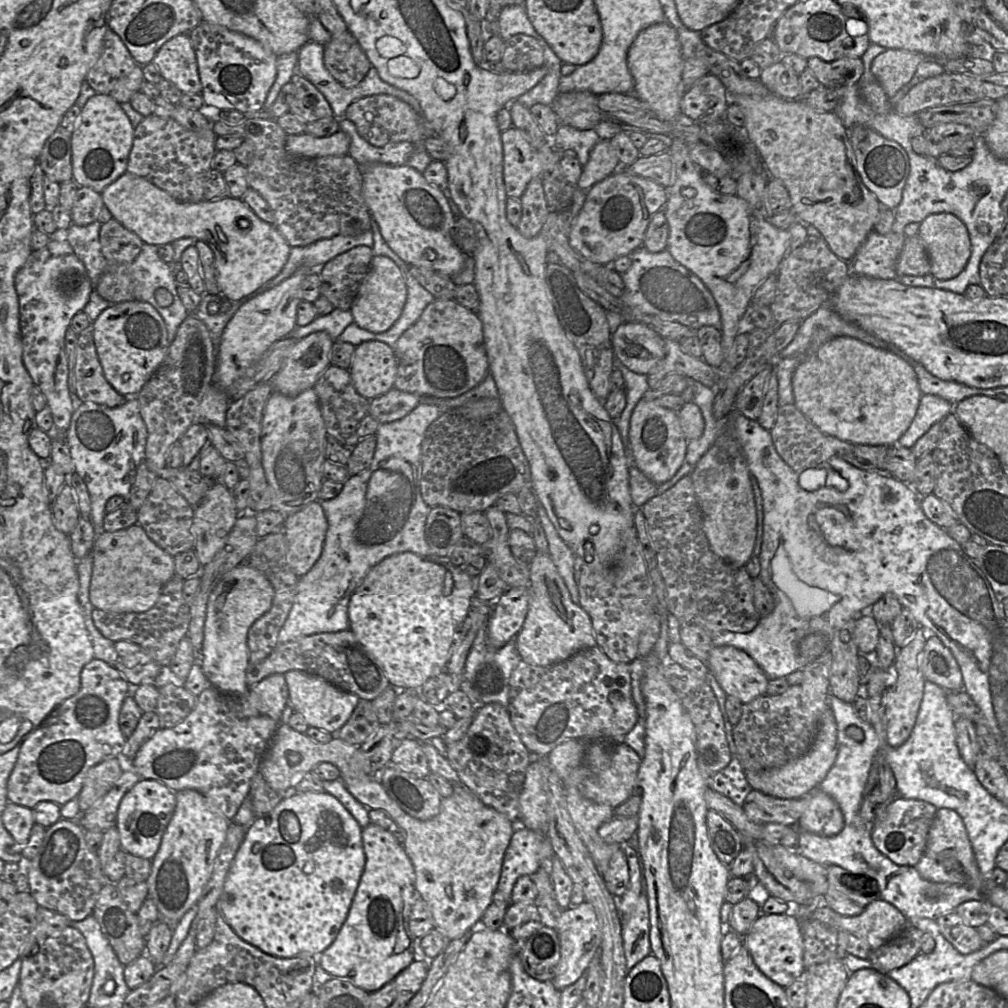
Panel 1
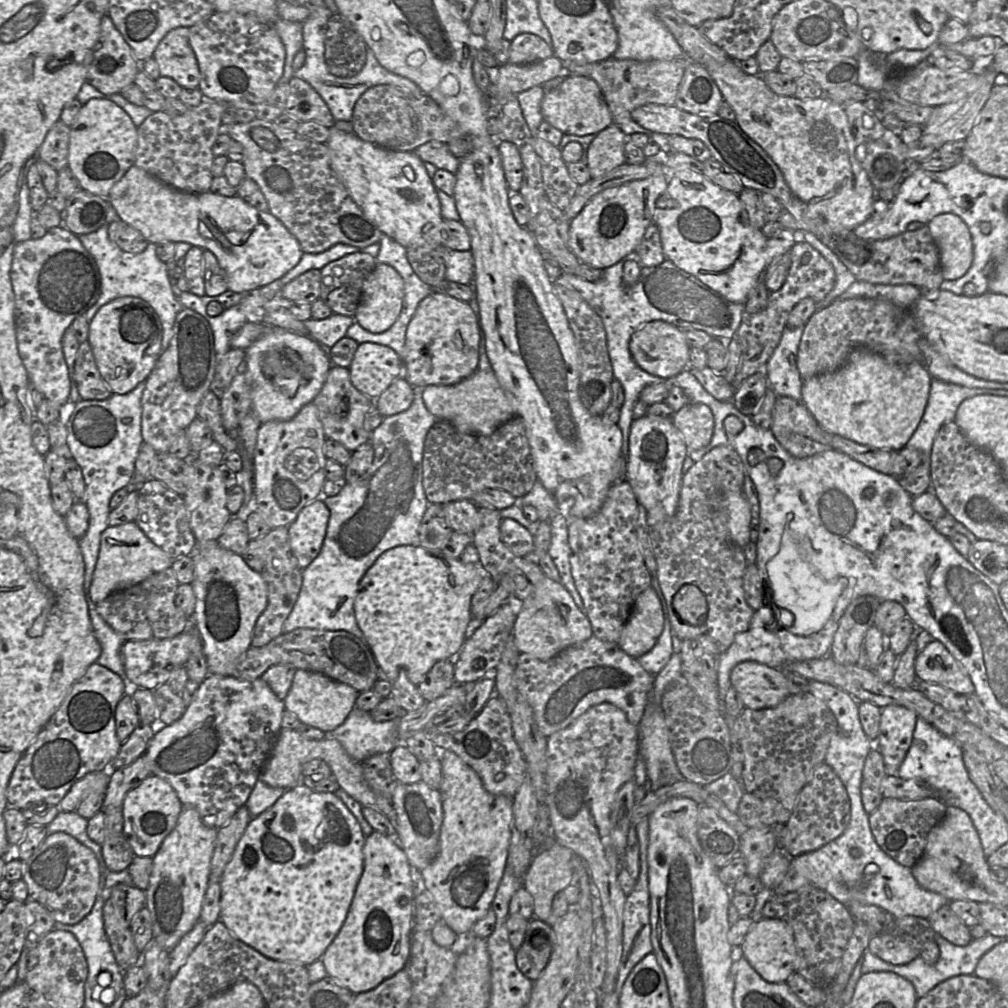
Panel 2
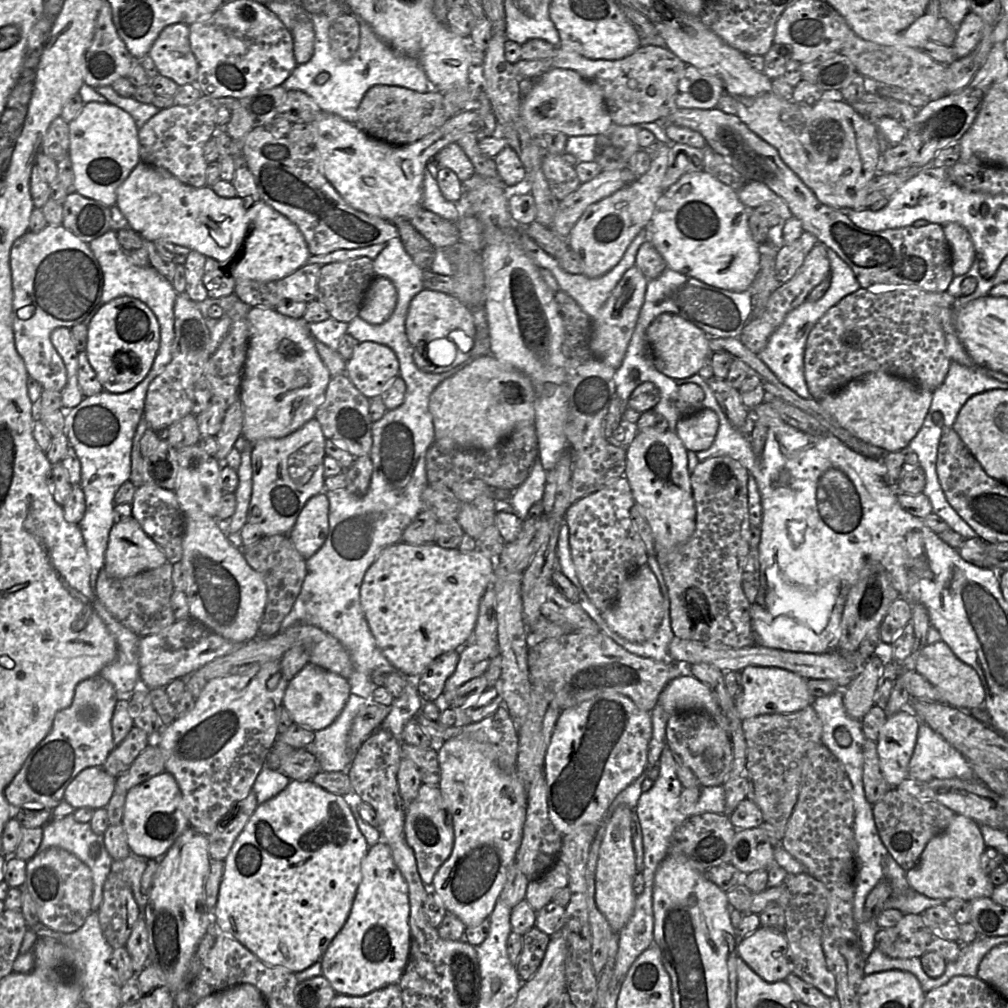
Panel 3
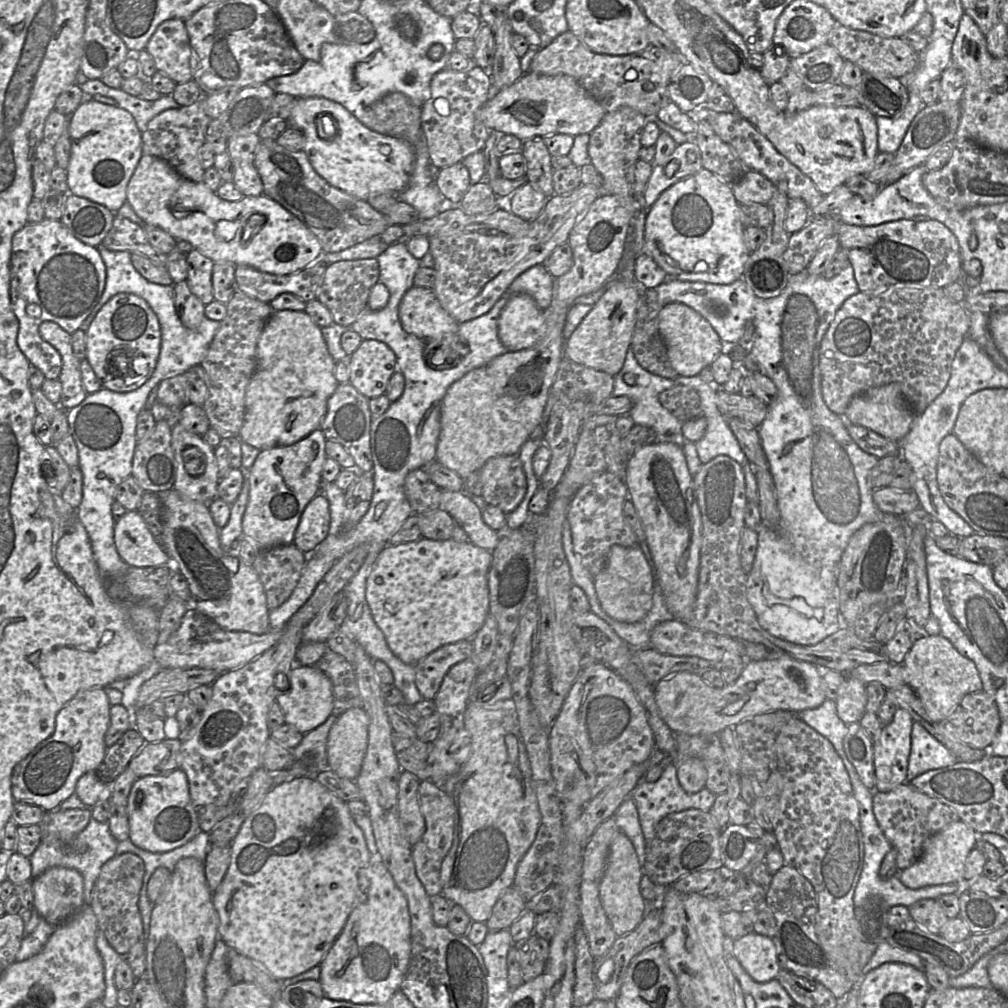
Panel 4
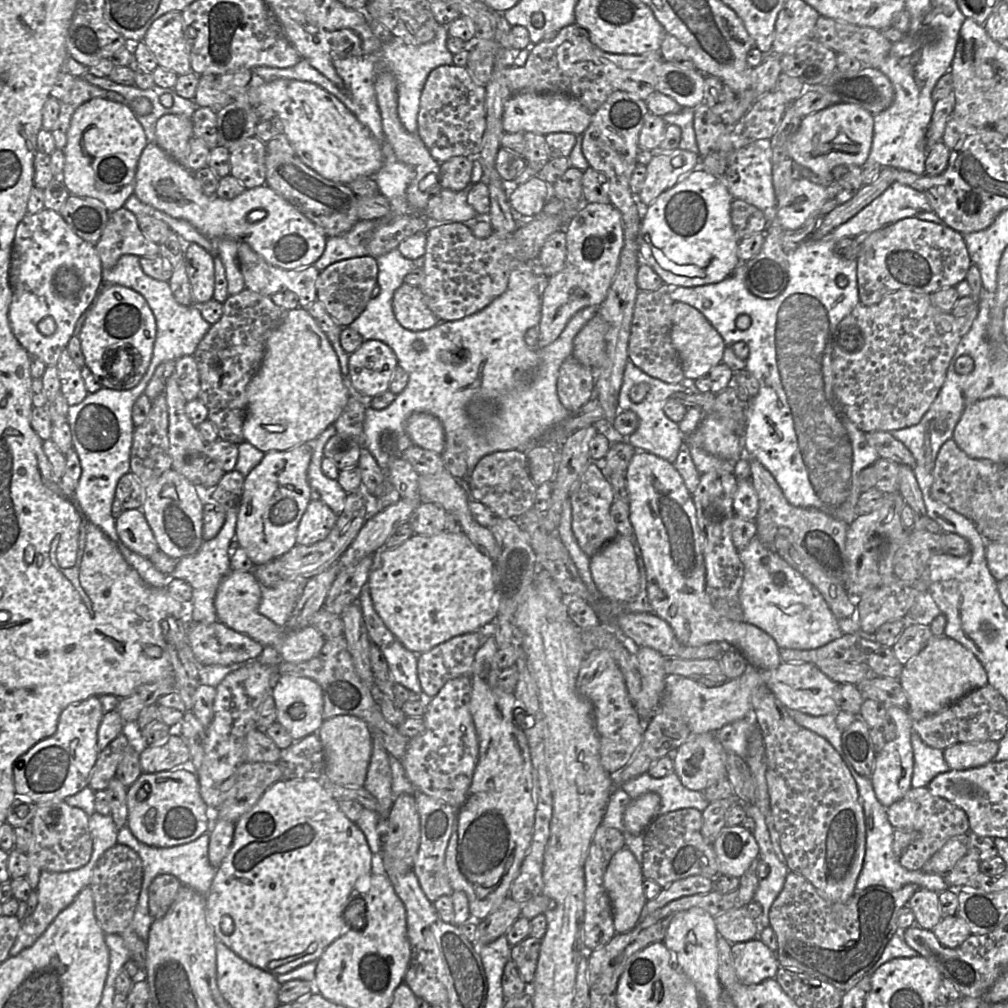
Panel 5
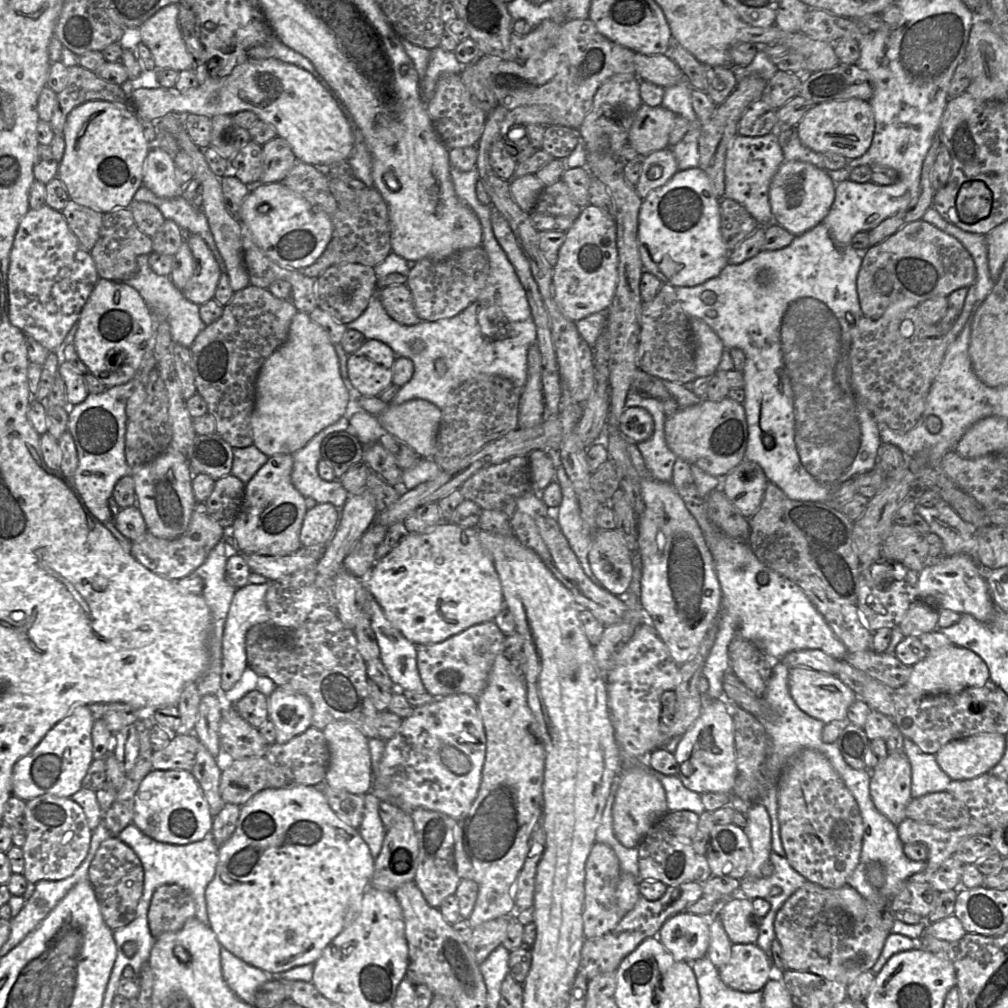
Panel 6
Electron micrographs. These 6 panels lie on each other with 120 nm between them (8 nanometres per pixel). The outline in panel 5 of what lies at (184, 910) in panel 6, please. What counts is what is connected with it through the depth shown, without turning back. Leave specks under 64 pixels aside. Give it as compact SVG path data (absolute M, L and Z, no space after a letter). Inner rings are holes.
M161 874L154 878L148 890L150 915L161 919L174 903L182 883L172 874Z

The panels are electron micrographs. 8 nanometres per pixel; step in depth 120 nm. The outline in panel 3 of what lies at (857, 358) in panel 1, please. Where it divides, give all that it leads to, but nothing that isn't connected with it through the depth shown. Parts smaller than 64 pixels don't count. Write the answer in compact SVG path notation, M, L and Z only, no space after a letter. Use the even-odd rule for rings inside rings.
M872 372L850 381L819 403L854 436L887 452L896 452L906 448L920 430L931 404L932 393L899 376Z

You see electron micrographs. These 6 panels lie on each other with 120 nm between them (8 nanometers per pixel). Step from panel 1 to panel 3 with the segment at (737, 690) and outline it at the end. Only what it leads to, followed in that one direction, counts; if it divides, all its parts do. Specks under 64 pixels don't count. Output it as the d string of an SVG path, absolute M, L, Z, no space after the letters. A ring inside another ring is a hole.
M747 666L741 673L742 691L735 700L735 708L741 720L763 714L793 713L813 704L814 697L807 687L807 679L779 668Z

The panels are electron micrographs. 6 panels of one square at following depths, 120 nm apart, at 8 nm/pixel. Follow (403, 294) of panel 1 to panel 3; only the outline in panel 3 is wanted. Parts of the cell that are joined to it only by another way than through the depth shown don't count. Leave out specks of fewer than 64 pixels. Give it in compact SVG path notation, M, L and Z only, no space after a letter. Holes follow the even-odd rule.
M375 276L366 292L358 317L372 325L382 324L393 314L397 298L394 284L386 277Z

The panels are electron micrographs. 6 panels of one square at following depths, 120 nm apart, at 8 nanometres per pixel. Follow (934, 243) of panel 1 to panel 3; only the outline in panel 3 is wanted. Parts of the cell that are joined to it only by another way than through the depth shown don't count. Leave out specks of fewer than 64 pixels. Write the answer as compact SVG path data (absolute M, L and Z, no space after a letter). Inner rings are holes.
M955 222L941 226L951 249L953 274L963 275L969 271L975 259L975 248L970 234L966 228Z

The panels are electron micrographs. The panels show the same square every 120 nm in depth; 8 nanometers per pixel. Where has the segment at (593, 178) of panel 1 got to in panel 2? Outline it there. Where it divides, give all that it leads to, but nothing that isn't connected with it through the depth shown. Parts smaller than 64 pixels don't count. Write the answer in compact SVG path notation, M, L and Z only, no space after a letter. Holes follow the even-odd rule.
M612 124L596 134L588 148L587 166L591 178L599 178L626 163L627 136L617 124Z

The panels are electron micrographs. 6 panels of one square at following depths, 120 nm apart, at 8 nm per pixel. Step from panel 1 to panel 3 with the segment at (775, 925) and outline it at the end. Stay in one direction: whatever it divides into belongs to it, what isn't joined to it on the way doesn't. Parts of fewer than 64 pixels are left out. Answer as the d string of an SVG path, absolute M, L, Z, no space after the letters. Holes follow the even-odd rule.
M760 926L753 933L739 938L737 944L738 956L764 981L768 983L783 981L792 973L788 943L783 932Z

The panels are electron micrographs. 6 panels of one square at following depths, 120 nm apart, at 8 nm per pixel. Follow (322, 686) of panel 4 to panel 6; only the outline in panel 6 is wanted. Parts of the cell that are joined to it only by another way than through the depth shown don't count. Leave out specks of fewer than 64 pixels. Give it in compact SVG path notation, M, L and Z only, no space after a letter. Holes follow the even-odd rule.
M277 687L268 697L268 713L276 728L278 744L287 743L312 726L309 699L294 691Z

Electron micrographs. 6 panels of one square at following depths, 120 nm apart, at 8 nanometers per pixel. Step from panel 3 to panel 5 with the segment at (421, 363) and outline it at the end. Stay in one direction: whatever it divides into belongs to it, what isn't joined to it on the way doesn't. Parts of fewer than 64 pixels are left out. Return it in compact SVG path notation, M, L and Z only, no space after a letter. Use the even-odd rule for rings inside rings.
M403 283L392 298L394 316L399 324L410 331L422 331L437 325L440 320L429 309L418 286Z

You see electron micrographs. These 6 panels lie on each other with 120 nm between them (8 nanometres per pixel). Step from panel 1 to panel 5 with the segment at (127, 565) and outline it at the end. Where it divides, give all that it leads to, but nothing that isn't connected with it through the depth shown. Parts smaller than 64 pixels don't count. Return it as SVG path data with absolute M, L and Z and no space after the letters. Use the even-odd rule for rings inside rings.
M141 508L123 510L115 520L115 526L122 543L136 554L149 558L159 550Z

